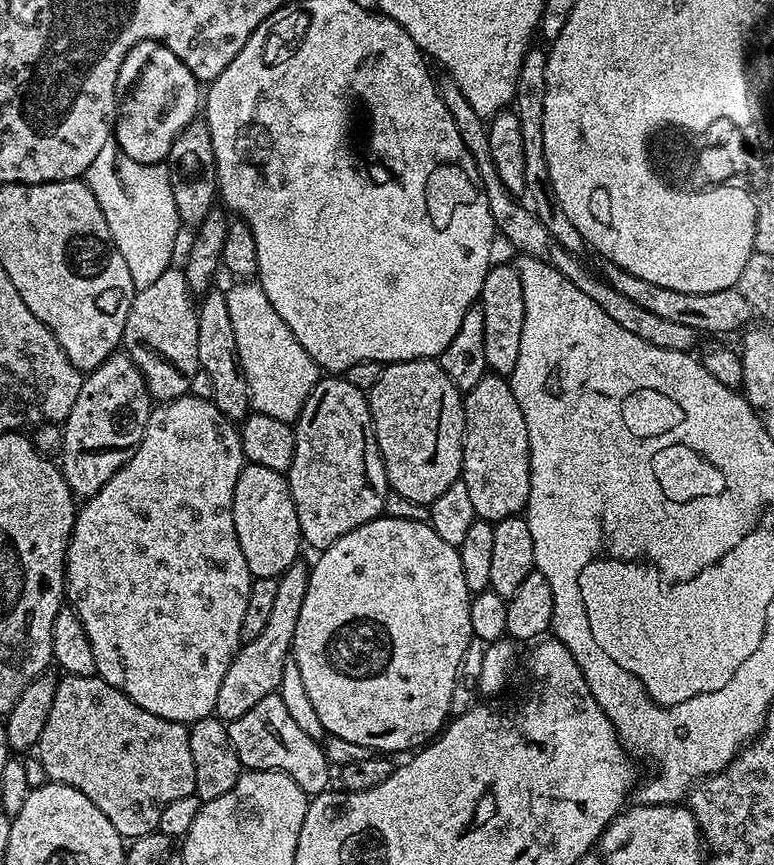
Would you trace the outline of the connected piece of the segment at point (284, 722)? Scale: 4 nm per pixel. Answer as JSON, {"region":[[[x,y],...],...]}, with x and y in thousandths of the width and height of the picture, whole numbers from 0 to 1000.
{"region":[[[353,802],[339,807],[339,812],[332,812],[323,821],[318,821],[318,825],[313,825],[313,830],[298,834],[295,837],[295,847],[297,849],[297,858],[302,862],[302,867],[310,877],[310,887],[315,890],[328,892],[363,892],[375,899],[380,899],[380,904],[385,904],[385,909],[402,923],[410,920],[412,916],[425,914],[428,904],[432,902],[432,892],[424,882],[417,864],[406,853],[401,853],[401,849],[385,839],[385,835],[380,835],[380,829],[370,821],[368,813],[360,802]]]}

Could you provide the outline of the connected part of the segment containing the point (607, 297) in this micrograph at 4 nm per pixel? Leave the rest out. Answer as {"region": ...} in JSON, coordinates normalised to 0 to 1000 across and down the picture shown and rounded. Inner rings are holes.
{"region":[[[568,86],[562,89],[562,94],[571,118],[576,118],[576,127],[581,127],[581,136],[587,136],[587,146],[592,146],[592,155],[597,155],[597,164],[602,164],[602,173],[607,173],[607,178],[618,192],[618,201],[630,230],[633,247],[636,255],[641,259],[642,269],[647,274],[651,272],[664,286],[672,288],[669,290],[685,296],[696,296],[707,305],[716,308],[716,312],[721,312],[731,321],[736,321],[736,326],[742,326],[742,331],[747,331],[747,335],[752,335],[752,340],[757,340],[757,345],[773,349],[773,354],[778,354],[778,358],[783,358],[783,363],[788,363],[788,368],[793,368],[793,372],[798,372],[798,377],[804,377],[804,382],[829,391],[829,395],[840,395],[840,400],[855,400],[855,405],[893,408],[894,401],[902,393],[902,386],[897,380],[848,365],[840,358],[829,358],[829,354],[820,351],[815,345],[807,345],[806,341],[798,340],[798,335],[789,333],[784,325],[771,316],[770,320],[753,305],[756,303],[753,299],[738,296],[730,287],[721,284],[721,280],[716,280],[716,275],[711,275],[711,266],[705,266],[705,261],[700,261],[700,257],[695,257],[695,252],[690,252],[681,235],[673,234],[663,227],[659,220],[654,220],[654,215],[649,215],[649,206],[643,206],[643,197],[638,197],[638,187],[633,183],[630,145],[627,135],[620,134],[618,127],[612,127],[612,123],[607,123],[607,118],[602,118],[602,109],[597,109],[592,95],[587,95],[583,88]]]}

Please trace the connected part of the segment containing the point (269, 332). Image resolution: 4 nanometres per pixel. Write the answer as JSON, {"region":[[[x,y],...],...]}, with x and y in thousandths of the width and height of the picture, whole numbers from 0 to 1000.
{"region":[[[305,326],[300,334],[293,334],[295,354],[297,356],[297,372],[302,372],[302,395],[307,395],[307,414],[310,427],[320,443],[320,465],[326,476],[337,476],[349,483],[359,483],[380,488],[388,482],[390,469],[401,455],[410,439],[415,438],[415,427],[408,424],[407,418],[390,405],[385,391],[375,386],[375,377],[364,372],[359,365],[359,358],[349,354],[349,345],[331,326]]]}

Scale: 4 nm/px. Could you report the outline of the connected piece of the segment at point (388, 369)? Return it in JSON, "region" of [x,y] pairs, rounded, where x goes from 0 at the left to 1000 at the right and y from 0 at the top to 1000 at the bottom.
{"region":[[[562,415],[556,416],[517,416],[512,421],[497,421],[488,432],[488,442],[473,454],[475,459],[475,473],[481,484],[481,498],[486,502],[486,514],[491,521],[491,528],[496,535],[496,542],[501,549],[501,562],[505,568],[519,571],[519,576],[530,576],[530,580],[541,583],[558,583],[566,571],[581,566],[581,562],[588,555],[596,554],[599,539],[599,465],[594,450],[576,437],[576,432],[568,427],[567,420]]]}

